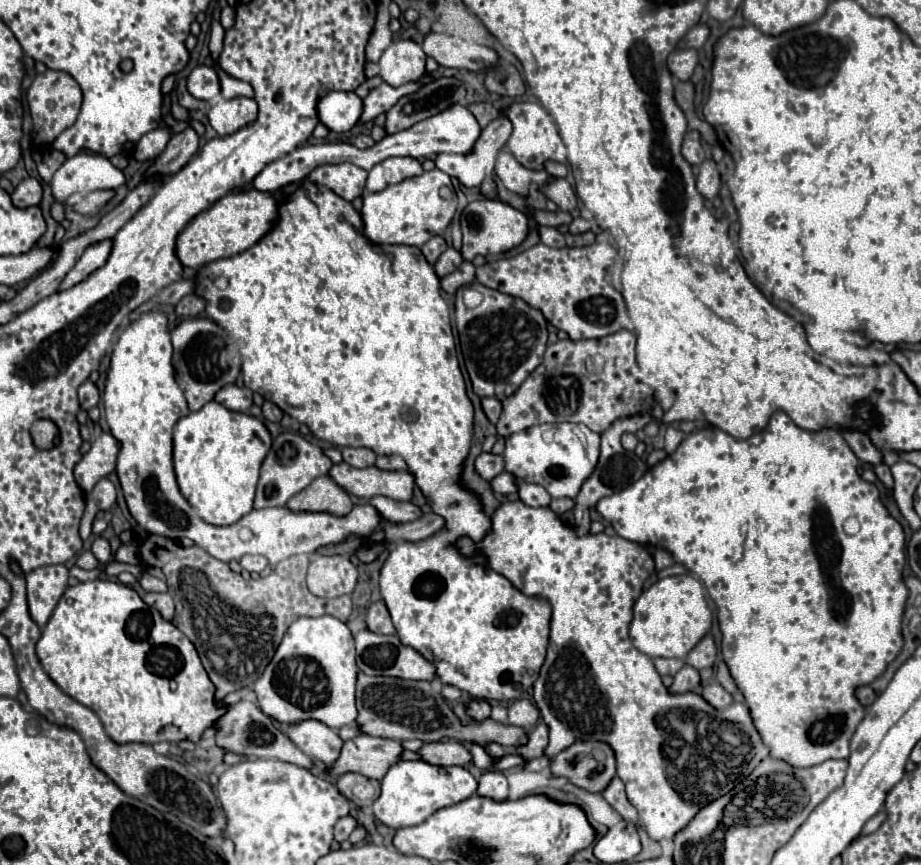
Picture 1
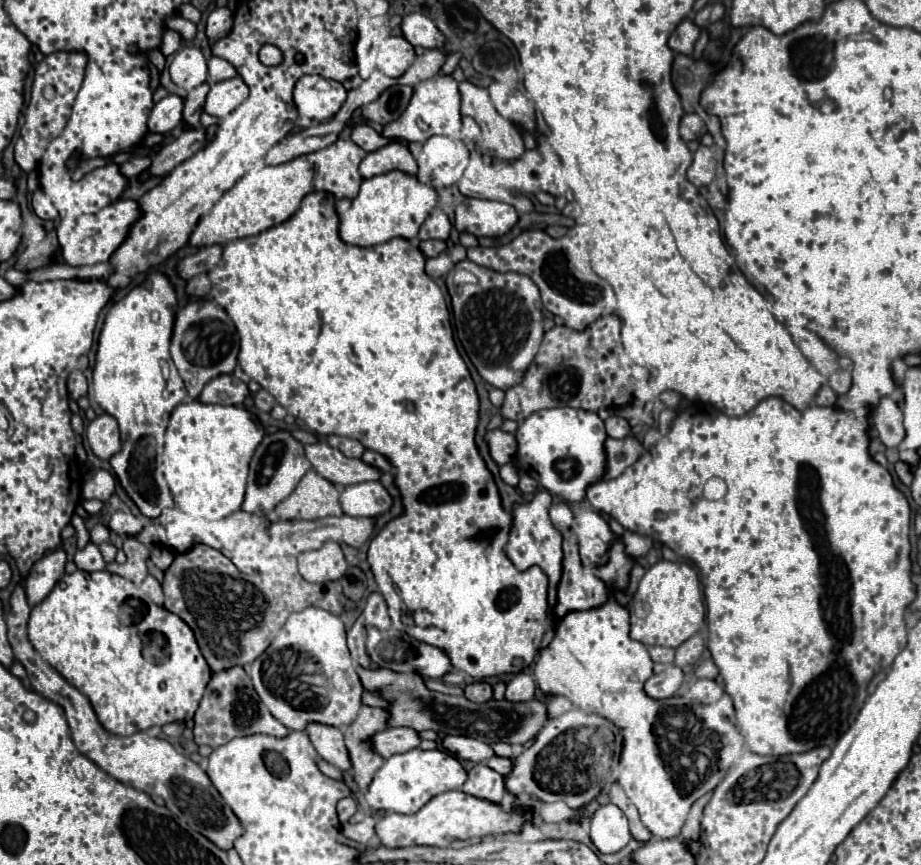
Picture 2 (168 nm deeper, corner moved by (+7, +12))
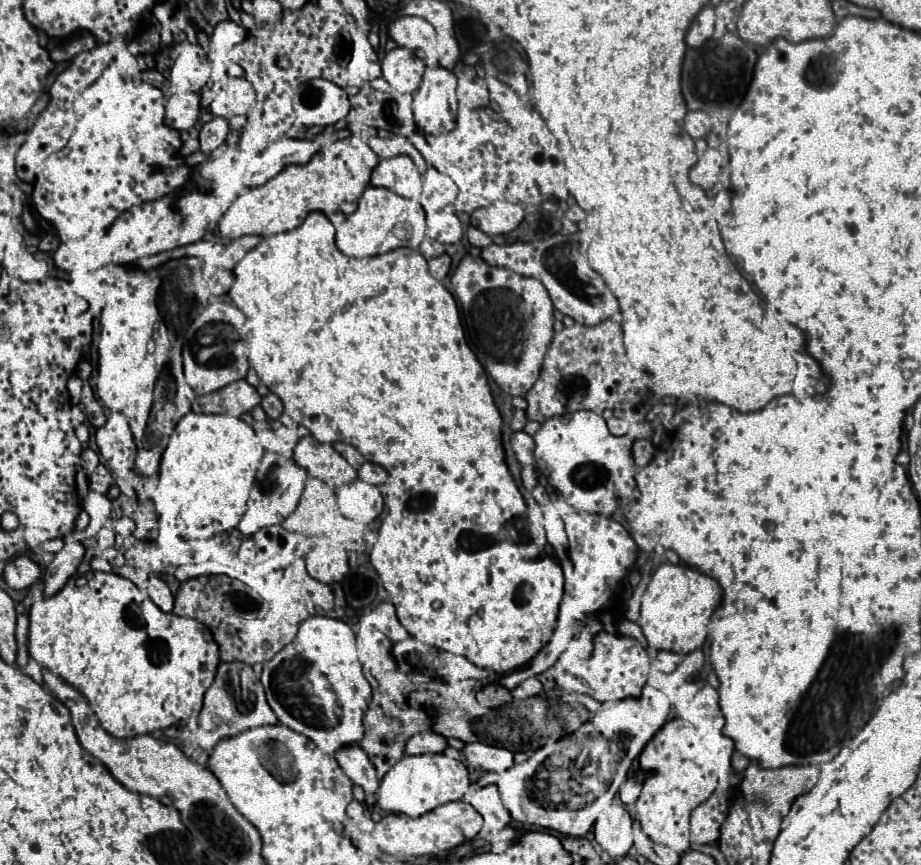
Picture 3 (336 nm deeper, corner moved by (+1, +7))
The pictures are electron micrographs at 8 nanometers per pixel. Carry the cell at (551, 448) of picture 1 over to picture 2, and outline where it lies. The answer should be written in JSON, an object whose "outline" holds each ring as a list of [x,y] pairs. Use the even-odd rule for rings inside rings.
{"outline":[[[552,408],[530,414],[516,430],[516,464],[530,472],[540,486],[552,494],[560,494],[570,502],[584,498],[586,488],[604,474],[604,422],[594,412],[576,408]]]}

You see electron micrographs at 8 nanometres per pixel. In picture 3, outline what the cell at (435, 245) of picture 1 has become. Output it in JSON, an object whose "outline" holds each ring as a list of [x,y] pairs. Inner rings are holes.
{"outline":[[[450,205],[444,207],[442,211],[438,211],[430,219],[426,237],[434,239],[434,241],[440,241],[444,245],[458,243],[462,239],[462,223],[460,223],[460,219],[456,217],[456,213],[454,213],[454,209]]]}

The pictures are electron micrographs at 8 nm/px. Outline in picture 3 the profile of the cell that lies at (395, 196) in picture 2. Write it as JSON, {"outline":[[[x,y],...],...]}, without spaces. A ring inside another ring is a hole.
{"outline":[[[368,187],[358,209],[336,229],[336,247],[348,257],[372,257],[398,247],[416,249],[426,237],[426,215],[420,203],[404,199],[384,187]]]}

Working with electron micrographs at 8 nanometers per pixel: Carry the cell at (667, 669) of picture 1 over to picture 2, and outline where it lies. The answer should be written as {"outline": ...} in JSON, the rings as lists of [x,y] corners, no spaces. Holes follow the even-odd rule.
{"outline":[[[650,646],[648,648],[650,658],[654,662],[662,662],[662,664],[672,664],[674,662],[674,650],[666,648],[666,646]]]}

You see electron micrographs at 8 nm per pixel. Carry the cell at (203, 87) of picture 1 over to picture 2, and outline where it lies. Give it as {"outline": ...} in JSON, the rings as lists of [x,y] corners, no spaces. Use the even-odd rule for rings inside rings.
{"outline":[[[182,48],[174,54],[174,60],[170,64],[170,76],[172,82],[184,90],[192,90],[208,80],[206,70],[206,58],[196,48]]]}

